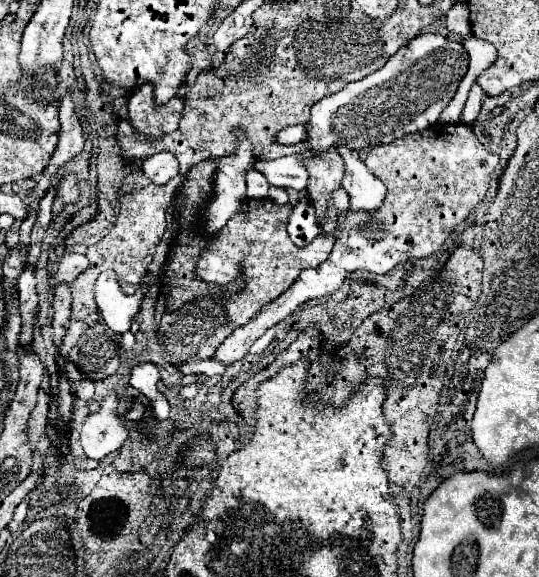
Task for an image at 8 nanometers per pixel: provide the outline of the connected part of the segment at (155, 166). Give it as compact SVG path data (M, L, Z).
M159 152L143 162L143 174L153 180L153 184L167 184L171 178L179 174L179 164L177 158L169 152Z

